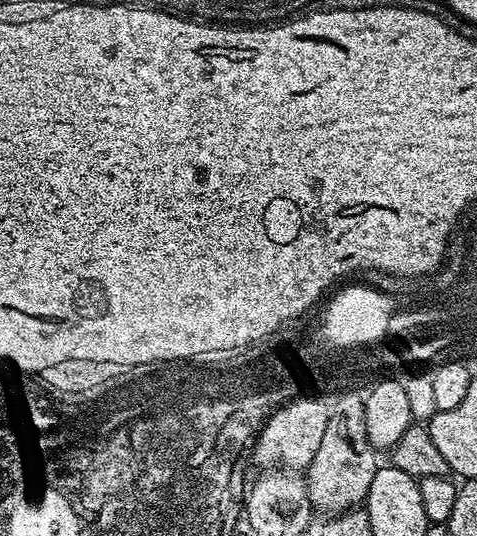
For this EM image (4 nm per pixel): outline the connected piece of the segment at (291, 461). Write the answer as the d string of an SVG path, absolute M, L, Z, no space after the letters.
M296 398L276 408L267 417L253 445L255 460L263 466L282 466L287 470L303 470L313 462L313 454L321 447L321 437L325 434L325 422L329 422L331 409L323 398L303 400Z

